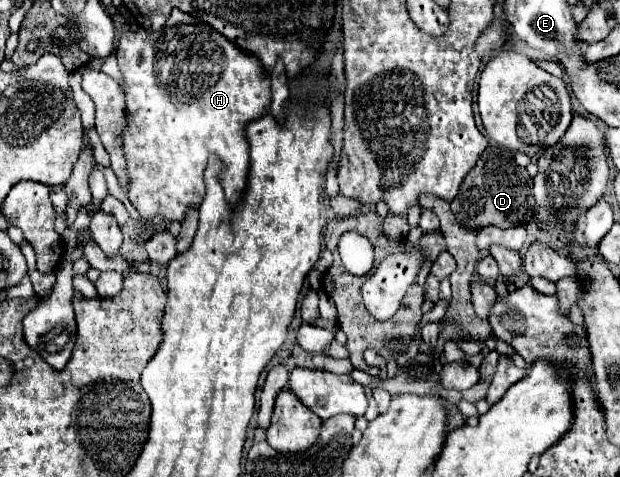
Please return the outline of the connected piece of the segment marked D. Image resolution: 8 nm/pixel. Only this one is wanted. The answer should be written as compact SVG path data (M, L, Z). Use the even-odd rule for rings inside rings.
M490 145L476 165L468 171L464 177L458 195L450 203L454 217L458 223L466 225L468 229L480 229L480 227L500 227L500 229L510 229L518 225L526 225L534 217L534 197L532 197L532 177L524 167L518 167L514 163L514 153Z

